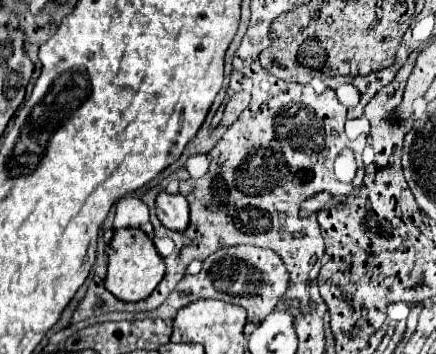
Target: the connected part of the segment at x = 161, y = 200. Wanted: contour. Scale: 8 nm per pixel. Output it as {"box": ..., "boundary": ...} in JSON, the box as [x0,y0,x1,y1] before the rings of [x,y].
{"box":[156,191,188,231],"boundary":[[[162,191],[156,197],[156,215],[164,227],[184,231],[188,227],[188,201],[180,193],[170,195]]]}

